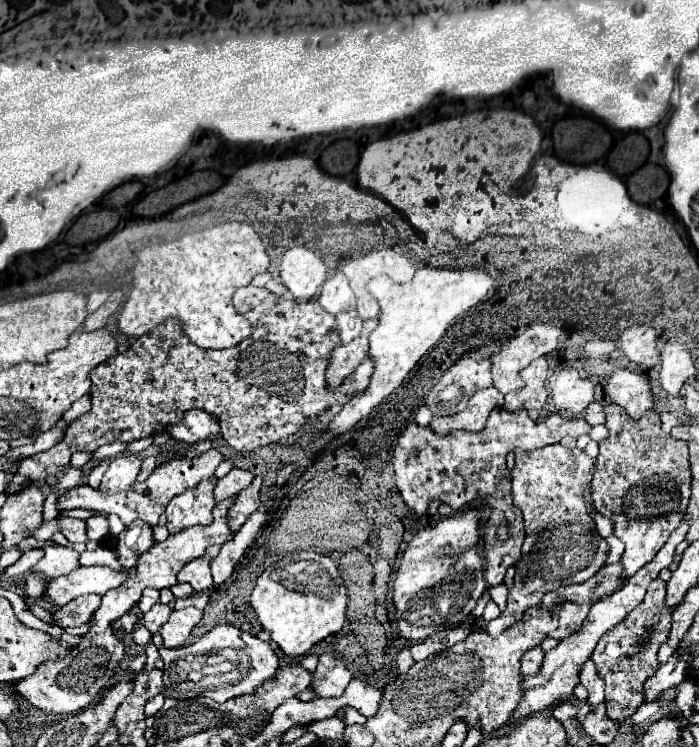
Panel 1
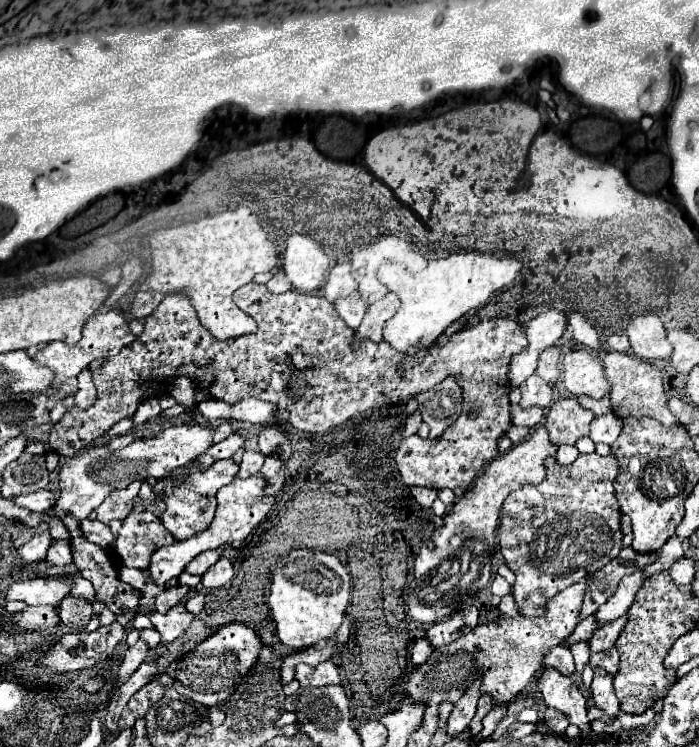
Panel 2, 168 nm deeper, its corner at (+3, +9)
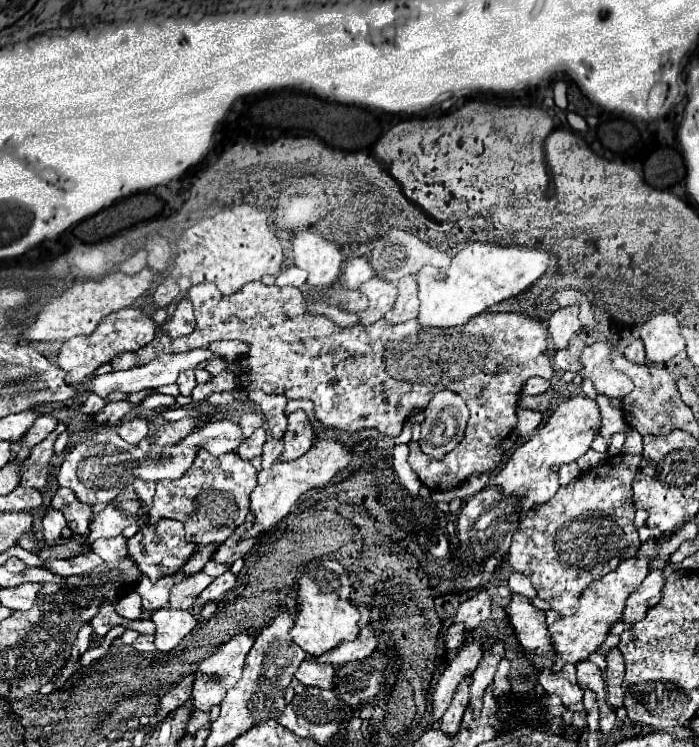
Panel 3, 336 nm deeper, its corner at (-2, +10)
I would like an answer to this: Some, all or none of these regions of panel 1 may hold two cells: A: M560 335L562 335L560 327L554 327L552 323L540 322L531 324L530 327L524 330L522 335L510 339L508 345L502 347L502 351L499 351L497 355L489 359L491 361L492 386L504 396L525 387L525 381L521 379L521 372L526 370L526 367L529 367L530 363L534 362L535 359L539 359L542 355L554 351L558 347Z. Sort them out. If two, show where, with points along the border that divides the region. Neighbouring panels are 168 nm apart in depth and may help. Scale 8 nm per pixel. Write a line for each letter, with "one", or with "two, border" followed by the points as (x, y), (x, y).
A: one

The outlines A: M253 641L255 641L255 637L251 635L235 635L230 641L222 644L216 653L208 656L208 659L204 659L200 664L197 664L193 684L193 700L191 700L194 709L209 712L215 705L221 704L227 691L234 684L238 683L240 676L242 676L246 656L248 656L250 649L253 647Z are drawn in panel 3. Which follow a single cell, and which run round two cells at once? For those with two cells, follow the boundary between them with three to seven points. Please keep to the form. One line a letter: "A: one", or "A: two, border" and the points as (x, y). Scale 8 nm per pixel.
A: one

